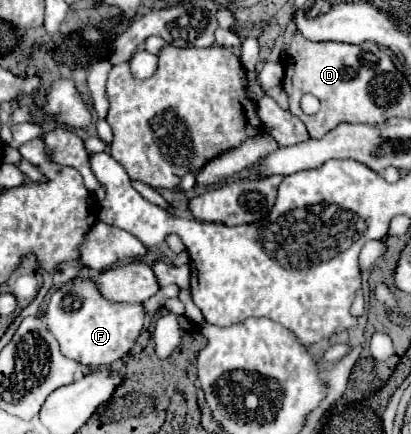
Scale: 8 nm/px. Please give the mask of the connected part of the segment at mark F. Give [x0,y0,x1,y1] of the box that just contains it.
[45,280,145,366]

